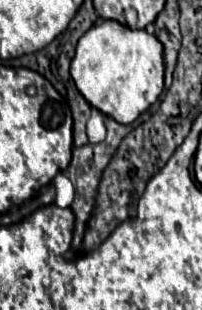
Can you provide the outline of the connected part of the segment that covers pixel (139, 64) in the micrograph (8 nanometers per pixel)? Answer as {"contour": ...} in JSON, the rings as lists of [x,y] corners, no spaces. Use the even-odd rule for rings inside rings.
{"contour":[[[100,19],[80,37],[70,65],[70,75],[92,107],[118,123],[132,123],[164,89],[162,45],[144,29],[130,29],[118,21]]]}

